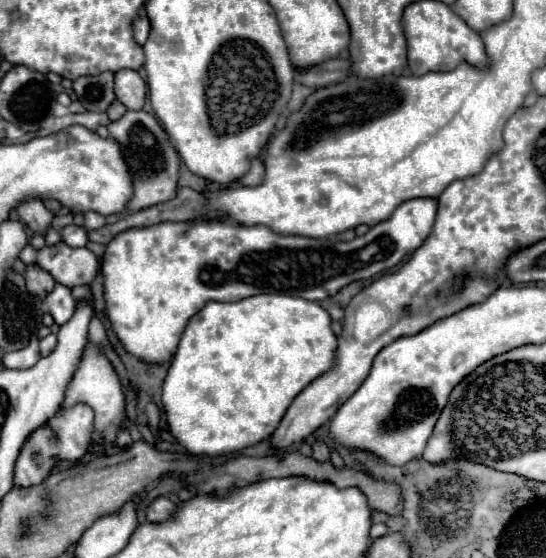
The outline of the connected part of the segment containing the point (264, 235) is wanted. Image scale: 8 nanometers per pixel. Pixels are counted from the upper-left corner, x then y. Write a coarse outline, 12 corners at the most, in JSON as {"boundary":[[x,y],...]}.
{"boundary":[[437,200],[351,242],[231,222],[117,234],[105,316],[147,364],[211,300],[325,300],[397,266]]}

